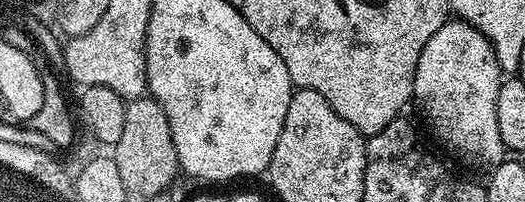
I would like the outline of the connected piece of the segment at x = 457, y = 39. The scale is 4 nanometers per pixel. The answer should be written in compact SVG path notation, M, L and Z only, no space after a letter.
M450 20L427 40L423 56L415 68L413 98L421 105L425 118L437 138L453 154L492 168L506 161L507 151L499 136L495 100L503 81L503 71L487 36L471 24Z

